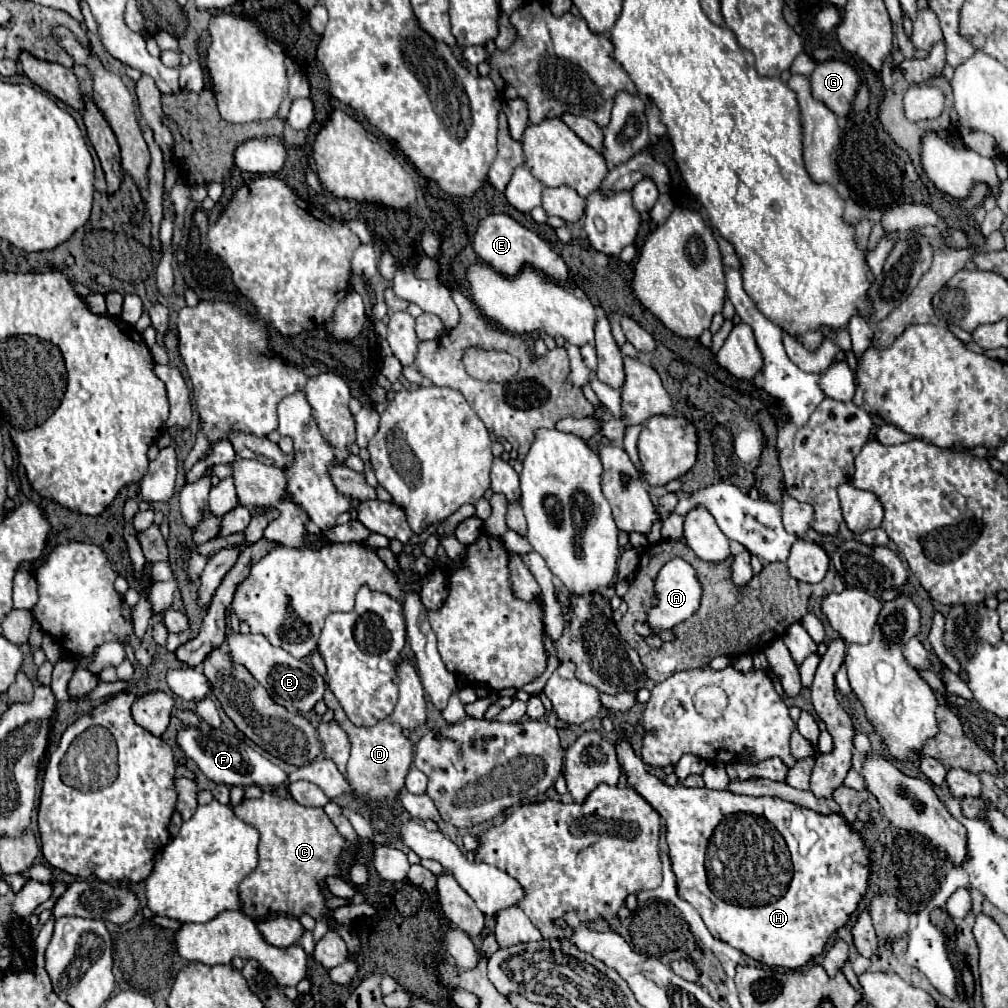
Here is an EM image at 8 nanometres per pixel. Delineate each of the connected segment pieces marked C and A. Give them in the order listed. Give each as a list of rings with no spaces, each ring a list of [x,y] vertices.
[[[265,790],[259,800],[243,800],[233,810],[243,822],[259,830],[259,864],[239,886],[243,912],[252,920],[275,914],[309,914],[321,920],[327,912],[321,888],[325,888],[327,876],[337,876],[337,858],[345,842],[323,808],[305,808],[295,800]]]
[[[673,558],[659,570],[653,594],[655,594],[655,604],[647,610],[647,626],[655,634],[659,634],[663,630],[671,630],[677,624],[689,620],[699,610],[701,582],[699,582],[697,572],[693,570],[693,566],[689,562],[685,562],[683,558]]]

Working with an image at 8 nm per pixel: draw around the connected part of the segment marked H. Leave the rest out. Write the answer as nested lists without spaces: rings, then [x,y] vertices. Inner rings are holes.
[[[617,730],[617,736],[617,760],[627,782],[665,818],[669,858],[677,876],[677,894],[695,906],[709,932],[717,940],[767,966],[801,968],[813,956],[821,954],[827,938],[847,924],[849,914],[855,912],[867,890],[869,860],[865,840],[851,830],[847,820],[839,818],[839,814],[825,816],[808,810],[808,826],[819,834],[819,840],[807,856],[801,856],[797,842],[789,832],[789,816],[793,810],[791,802],[771,796],[741,796],[727,790],[717,792],[709,788],[667,786],[645,770],[643,760],[633,752],[631,742],[623,738],[621,730]],[[723,820],[731,820],[731,826],[735,824],[737,830],[715,830]]]

